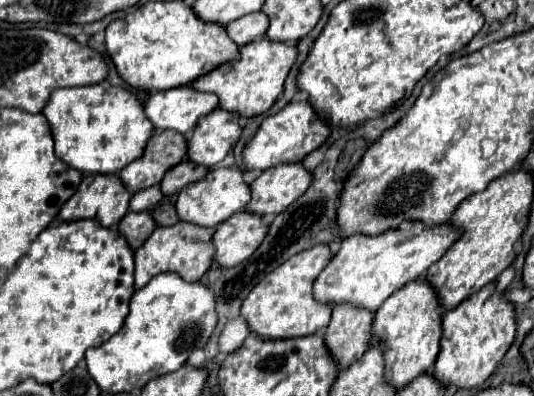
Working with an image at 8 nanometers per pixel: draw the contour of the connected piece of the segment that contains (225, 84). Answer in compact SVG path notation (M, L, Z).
M262 37L258 41L240 47L240 59L236 63L226 63L218 67L216 71L196 79L192 87L198 91L216 93L220 97L220 107L228 111L236 111L240 113L240 117L254 117L266 113L274 105L274 101L282 95L286 77L296 57L298 57L296 45L292 47L288 43L278 43Z

